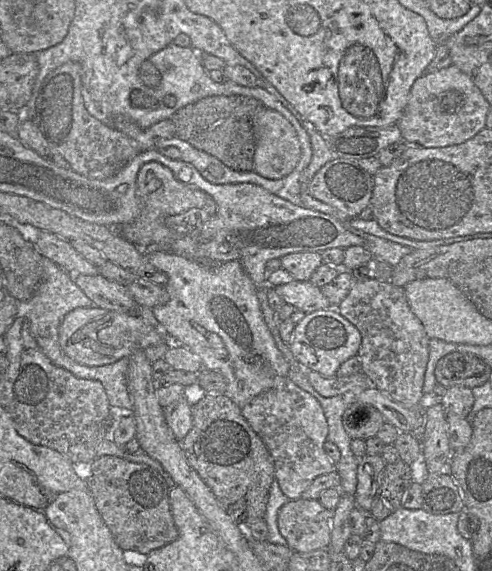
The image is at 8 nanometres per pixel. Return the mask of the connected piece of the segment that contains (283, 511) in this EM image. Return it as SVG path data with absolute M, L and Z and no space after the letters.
M304 498L289 500L279 509L277 517L278 530L286 540L287 547L297 553L328 549L332 521L333 511L323 507L318 500Z

